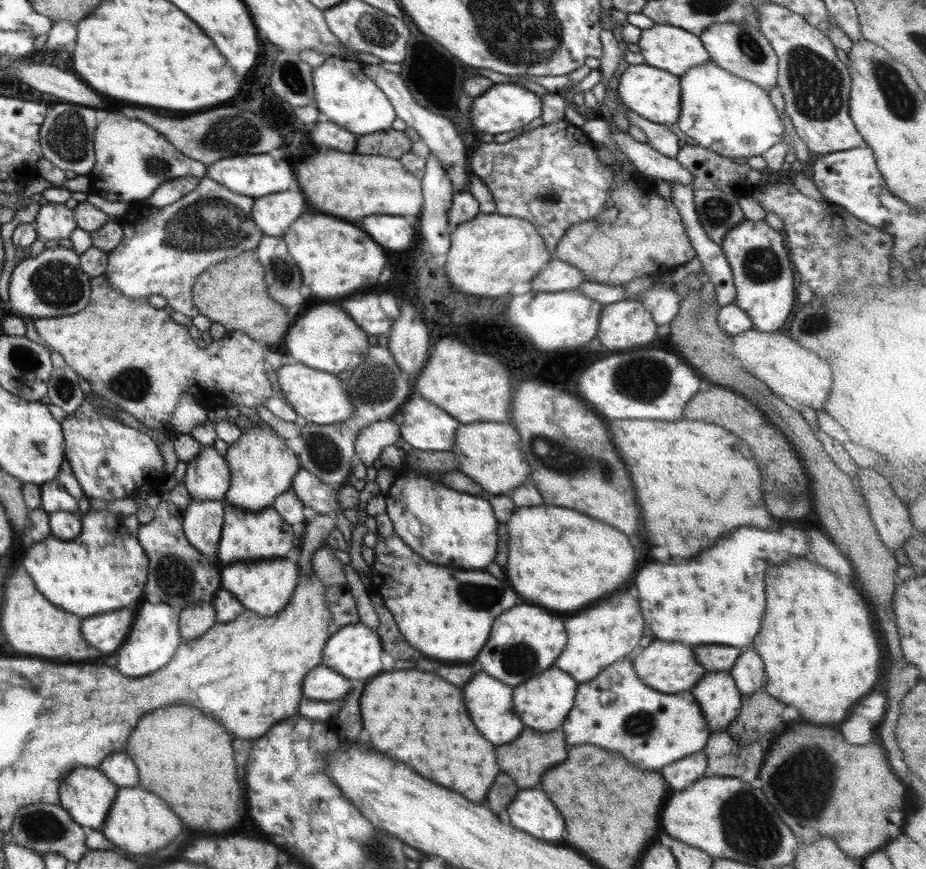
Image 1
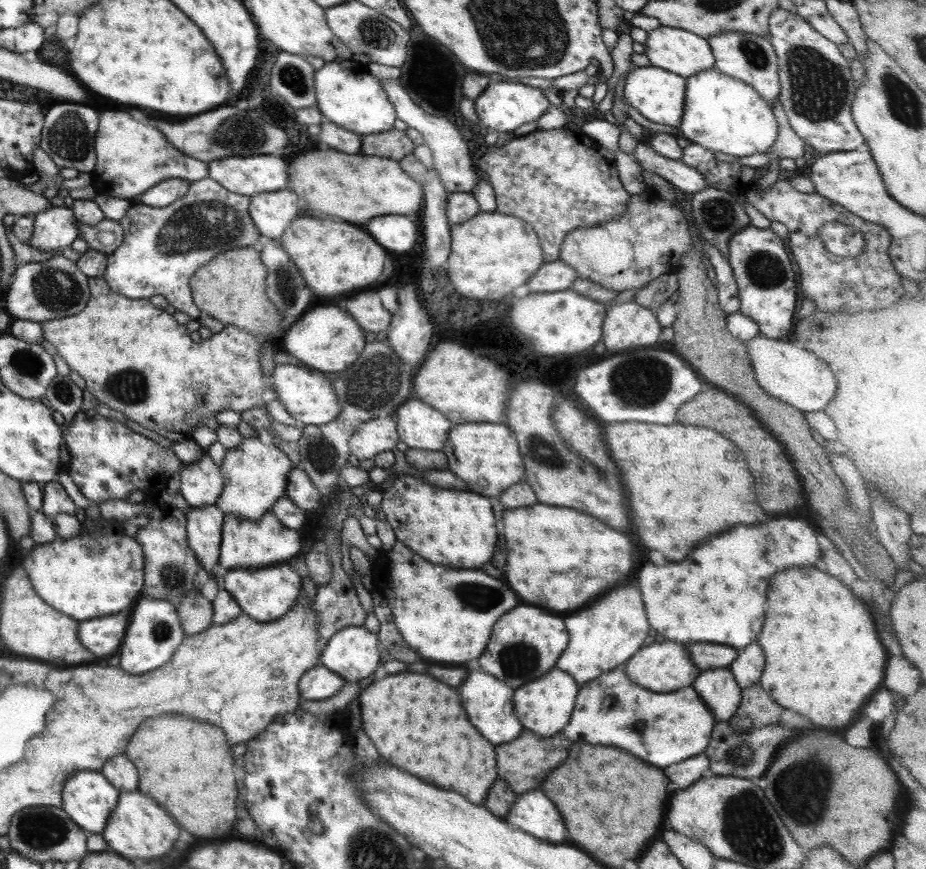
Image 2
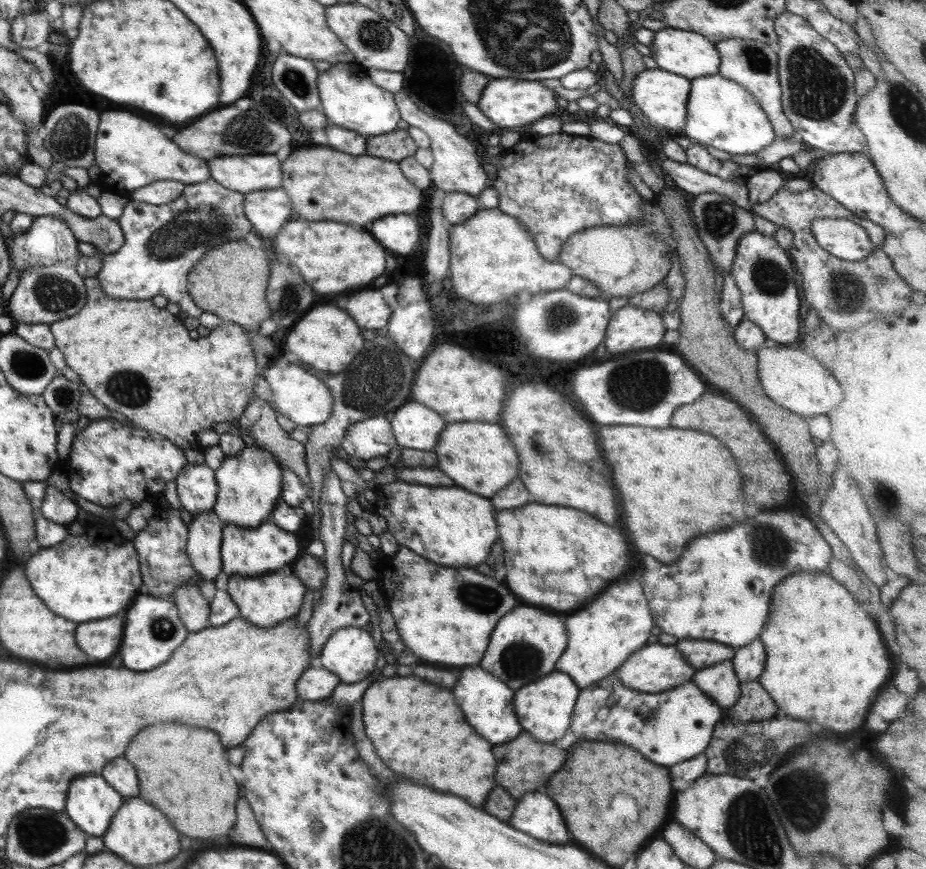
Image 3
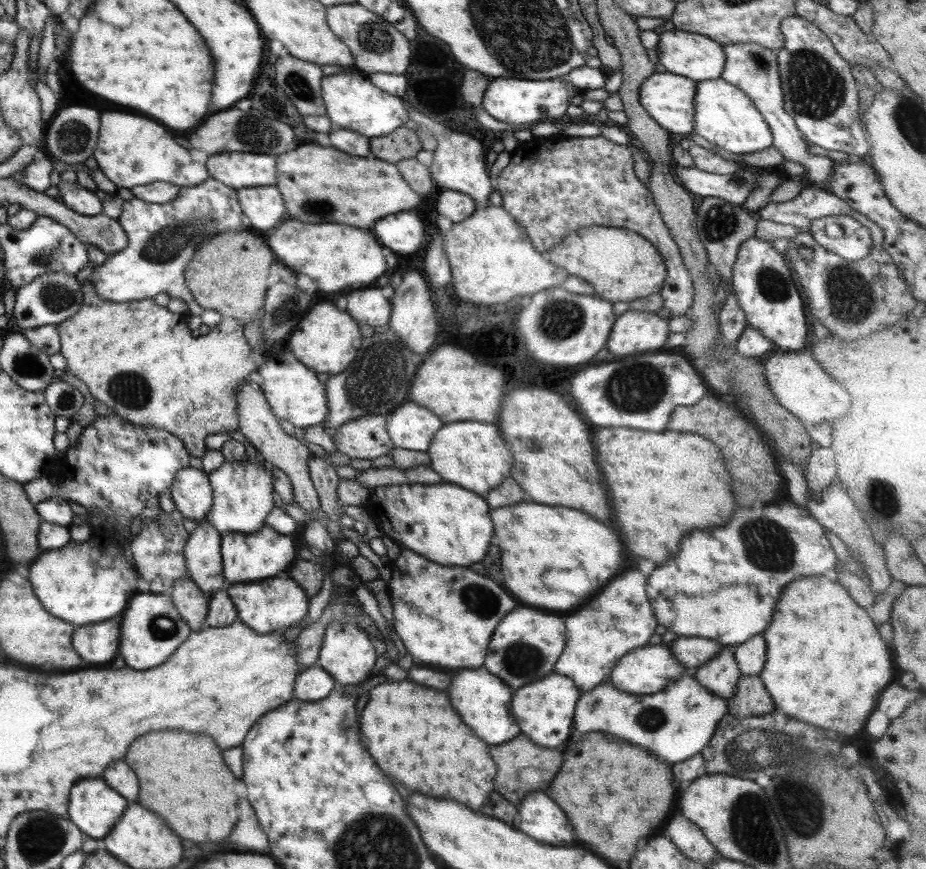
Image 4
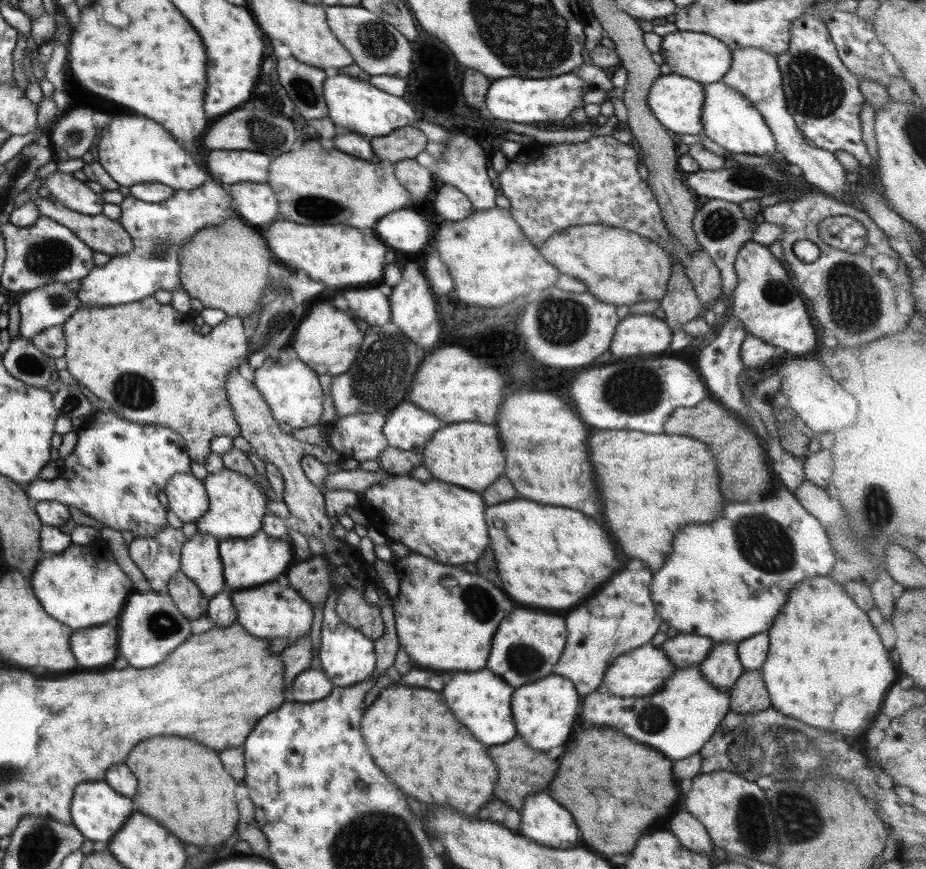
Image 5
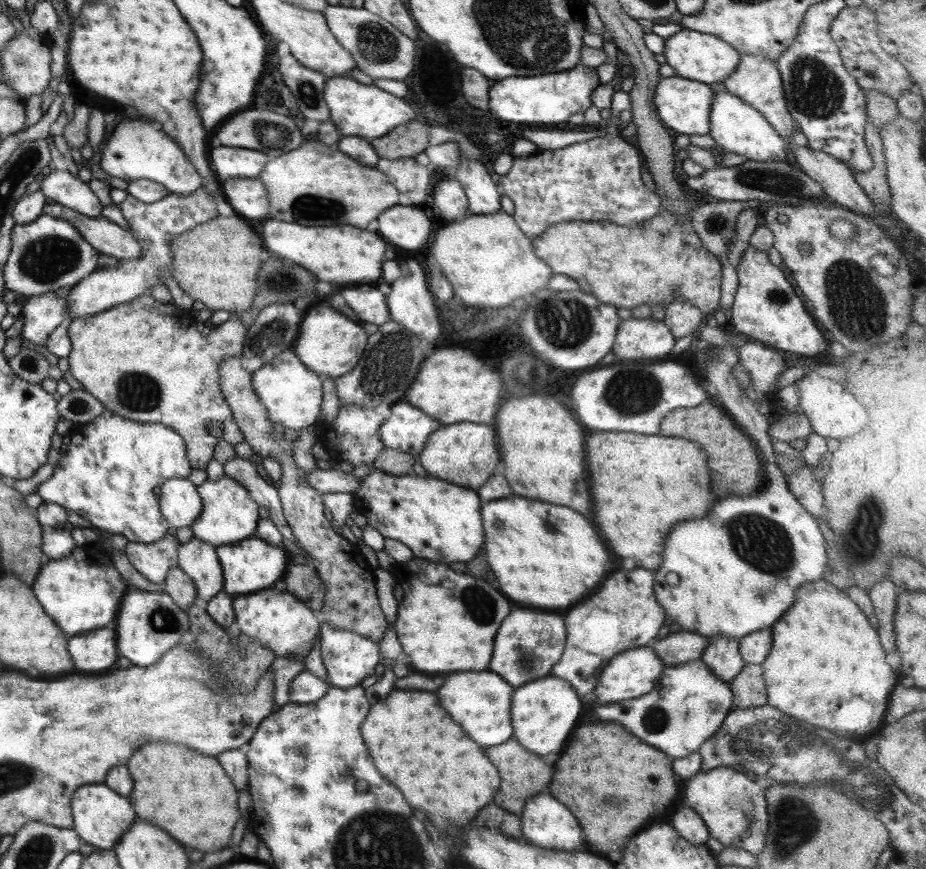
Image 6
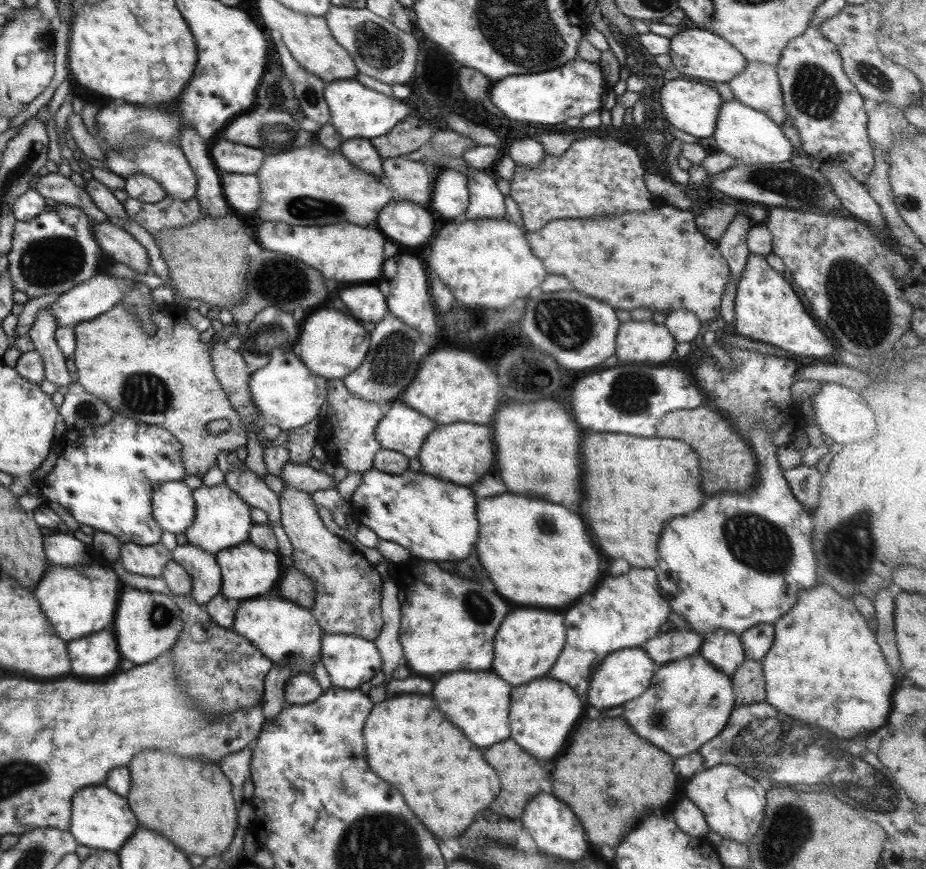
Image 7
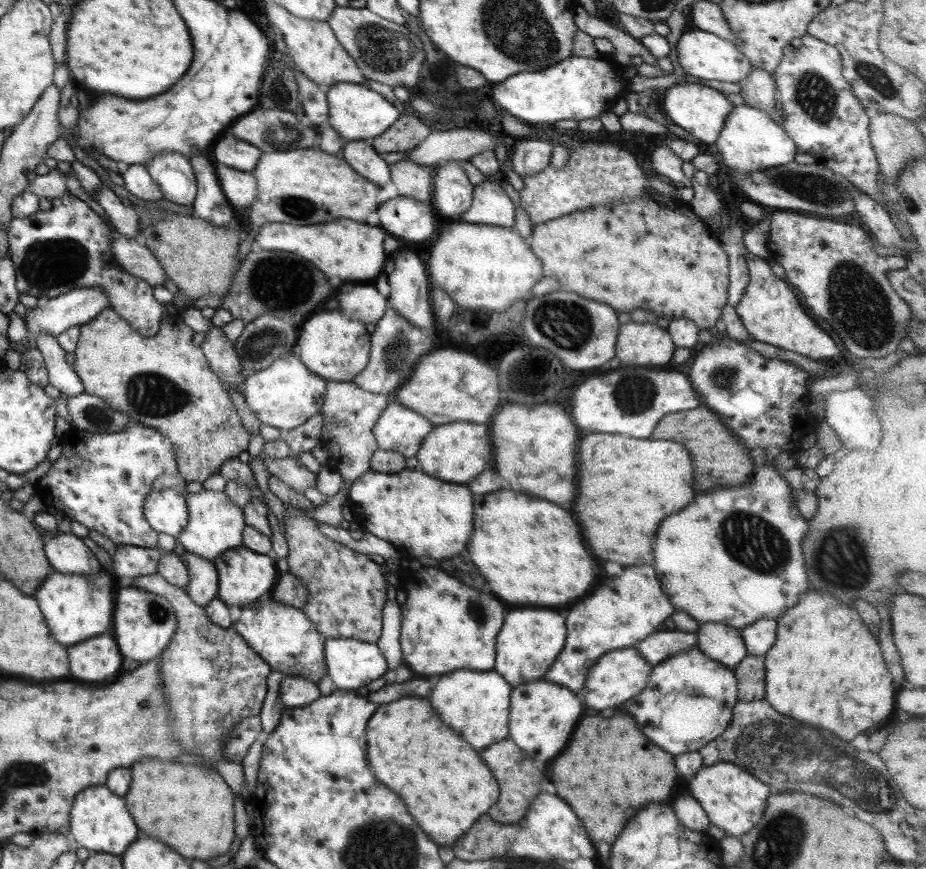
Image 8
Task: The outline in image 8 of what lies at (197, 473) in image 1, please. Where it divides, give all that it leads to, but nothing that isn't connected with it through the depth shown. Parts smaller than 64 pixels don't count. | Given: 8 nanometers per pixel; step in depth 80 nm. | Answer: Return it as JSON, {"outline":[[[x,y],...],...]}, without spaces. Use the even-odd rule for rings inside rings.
{"outline":[[[175,489],[151,490],[143,503],[143,518],[151,530],[175,539],[187,526],[186,496]]]}

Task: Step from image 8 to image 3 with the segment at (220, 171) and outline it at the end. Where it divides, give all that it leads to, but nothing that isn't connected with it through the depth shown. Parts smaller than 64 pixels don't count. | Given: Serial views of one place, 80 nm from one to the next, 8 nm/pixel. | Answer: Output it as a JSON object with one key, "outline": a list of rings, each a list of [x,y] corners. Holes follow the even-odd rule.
{"outline":[[[279,187],[273,190],[256,190],[244,194],[244,213],[253,231],[264,240],[272,240],[289,220],[291,200]],[[269,236],[269,238],[267,238]]]}

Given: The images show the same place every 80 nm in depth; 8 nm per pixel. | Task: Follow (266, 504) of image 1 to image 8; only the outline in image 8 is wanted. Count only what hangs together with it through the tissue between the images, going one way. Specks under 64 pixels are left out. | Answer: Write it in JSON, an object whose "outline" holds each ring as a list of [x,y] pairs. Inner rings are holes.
{"outline":[[[201,489],[196,493],[187,493],[187,526],[177,536],[184,550],[201,558],[213,560],[224,550],[239,547],[242,544],[243,511],[239,506],[231,504],[231,500],[223,491]]]}

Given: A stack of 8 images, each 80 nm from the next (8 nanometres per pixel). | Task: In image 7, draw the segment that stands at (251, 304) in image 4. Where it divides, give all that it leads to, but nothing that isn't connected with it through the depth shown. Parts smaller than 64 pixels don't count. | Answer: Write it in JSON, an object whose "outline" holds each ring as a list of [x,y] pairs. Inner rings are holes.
{"outline":[[[230,214],[221,218],[206,216],[183,228],[164,228],[151,234],[177,293],[174,295],[173,304],[184,304],[179,301],[193,298],[209,308],[217,306],[227,309],[239,305],[246,297],[244,294],[250,261],[247,246],[257,241],[253,232],[255,230],[247,228],[234,214]]]}

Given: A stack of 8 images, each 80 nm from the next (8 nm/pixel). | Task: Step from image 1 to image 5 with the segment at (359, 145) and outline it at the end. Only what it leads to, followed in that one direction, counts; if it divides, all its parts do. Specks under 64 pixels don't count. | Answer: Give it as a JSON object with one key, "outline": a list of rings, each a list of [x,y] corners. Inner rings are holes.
{"outline":[[[413,124],[392,130],[389,134],[369,140],[372,154],[378,160],[395,163],[398,160],[414,159],[424,149],[427,138]]]}

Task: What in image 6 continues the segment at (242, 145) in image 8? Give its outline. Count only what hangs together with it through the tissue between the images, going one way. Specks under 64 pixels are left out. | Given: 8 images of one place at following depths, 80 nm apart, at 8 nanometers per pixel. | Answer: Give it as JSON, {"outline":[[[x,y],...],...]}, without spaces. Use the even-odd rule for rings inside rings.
{"outline":[[[218,146],[208,152],[209,167],[221,182],[228,178],[258,178],[269,161],[255,150]]]}

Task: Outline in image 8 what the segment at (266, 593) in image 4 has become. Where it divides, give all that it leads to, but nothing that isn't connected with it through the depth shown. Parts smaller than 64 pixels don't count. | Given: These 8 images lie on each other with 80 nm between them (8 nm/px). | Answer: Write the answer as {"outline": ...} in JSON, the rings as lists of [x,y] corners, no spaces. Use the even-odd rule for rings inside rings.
{"outline":[[[268,595],[242,607],[239,618],[232,626],[236,634],[270,666],[270,670],[282,672],[287,677],[304,678],[315,684],[327,672],[323,640],[301,609],[275,602]]]}

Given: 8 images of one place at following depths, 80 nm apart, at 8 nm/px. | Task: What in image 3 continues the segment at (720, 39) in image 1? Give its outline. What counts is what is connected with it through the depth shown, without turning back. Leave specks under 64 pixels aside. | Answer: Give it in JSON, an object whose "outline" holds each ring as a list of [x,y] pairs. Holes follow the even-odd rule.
{"outline":[[[729,38],[715,42],[715,51],[719,55],[718,75],[727,80],[738,82],[743,86],[759,104],[761,110],[769,117],[776,137],[797,137],[792,131],[789,121],[785,118],[781,106],[781,90],[777,72],[777,56],[773,46],[767,46],[757,40],[741,40],[741,38]]]}

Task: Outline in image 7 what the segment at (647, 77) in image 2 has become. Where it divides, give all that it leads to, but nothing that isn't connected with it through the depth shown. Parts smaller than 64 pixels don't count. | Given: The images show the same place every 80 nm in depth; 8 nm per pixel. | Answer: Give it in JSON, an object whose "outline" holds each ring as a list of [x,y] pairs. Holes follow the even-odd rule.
{"outline":[[[683,76],[668,81],[664,80],[661,90],[659,90],[659,106],[661,106],[665,122],[698,139],[712,136],[715,128],[715,117],[721,102],[722,99],[714,88],[703,86],[703,84]]]}

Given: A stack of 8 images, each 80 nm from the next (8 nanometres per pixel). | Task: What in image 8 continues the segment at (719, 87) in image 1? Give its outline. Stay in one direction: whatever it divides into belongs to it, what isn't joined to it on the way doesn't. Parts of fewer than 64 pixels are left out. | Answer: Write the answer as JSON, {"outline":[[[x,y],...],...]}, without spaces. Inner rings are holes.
{"outline":[[[733,106],[714,143],[721,156],[719,164],[727,176],[783,166],[794,161],[793,156],[797,154],[795,143],[787,136],[783,127],[777,125],[767,113],[749,106]]]}

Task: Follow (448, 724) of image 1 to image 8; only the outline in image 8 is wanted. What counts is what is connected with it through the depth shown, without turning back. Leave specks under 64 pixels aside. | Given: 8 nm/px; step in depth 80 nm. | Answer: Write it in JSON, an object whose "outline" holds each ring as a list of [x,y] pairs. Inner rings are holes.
{"outline":[[[399,698],[377,706],[365,725],[367,762],[373,776],[393,790],[419,828],[437,846],[451,846],[479,814],[498,799],[499,787],[479,754],[439,722],[431,704],[421,698]]]}

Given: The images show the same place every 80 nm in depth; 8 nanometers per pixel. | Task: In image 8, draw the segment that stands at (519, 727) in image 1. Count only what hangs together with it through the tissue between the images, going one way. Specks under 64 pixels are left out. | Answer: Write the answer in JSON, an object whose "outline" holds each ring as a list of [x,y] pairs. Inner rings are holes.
{"outline":[[[455,670],[451,674],[443,674],[429,694],[429,702],[439,714],[441,722],[447,724],[455,734],[459,734],[473,750],[483,750],[493,742],[508,738],[507,708],[510,705],[512,686],[491,670],[471,672],[471,670]]]}

